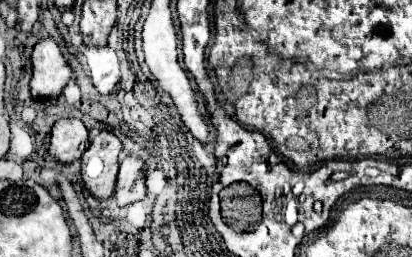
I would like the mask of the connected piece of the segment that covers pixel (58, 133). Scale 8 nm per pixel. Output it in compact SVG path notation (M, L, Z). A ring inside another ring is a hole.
M62 118L52 128L48 154L62 164L70 164L74 160L80 160L88 146L90 136L86 126L78 118Z

